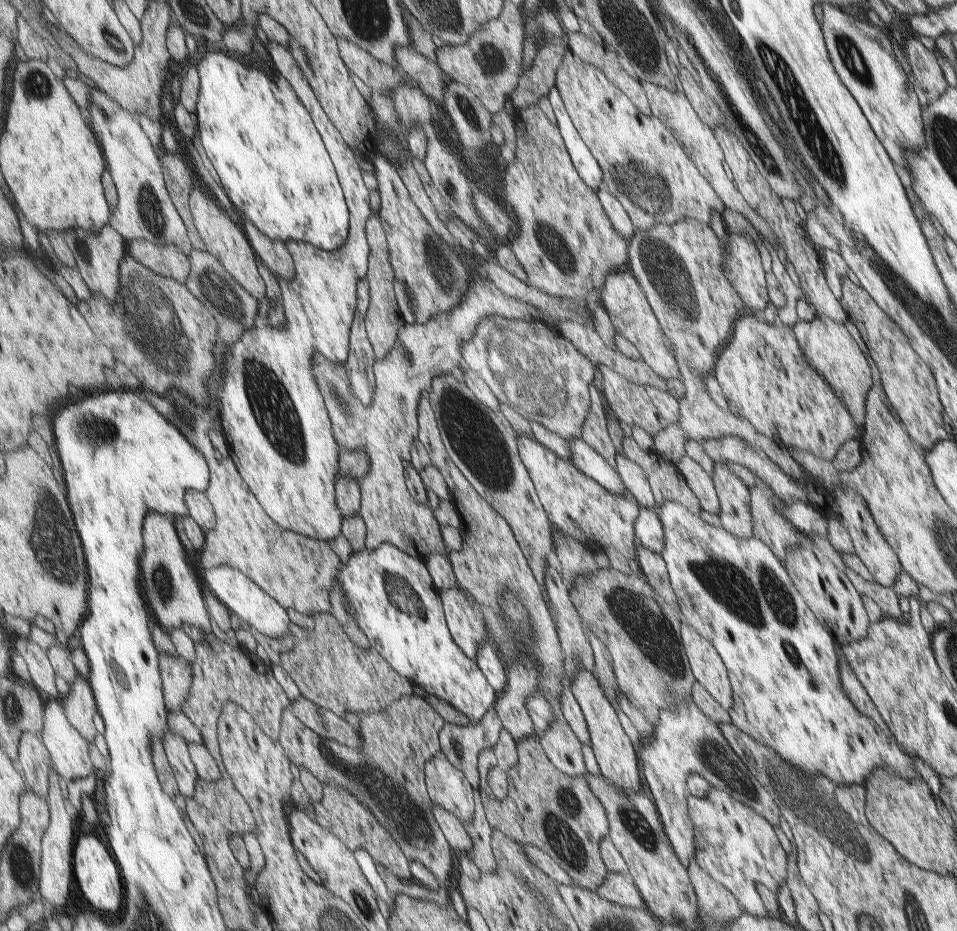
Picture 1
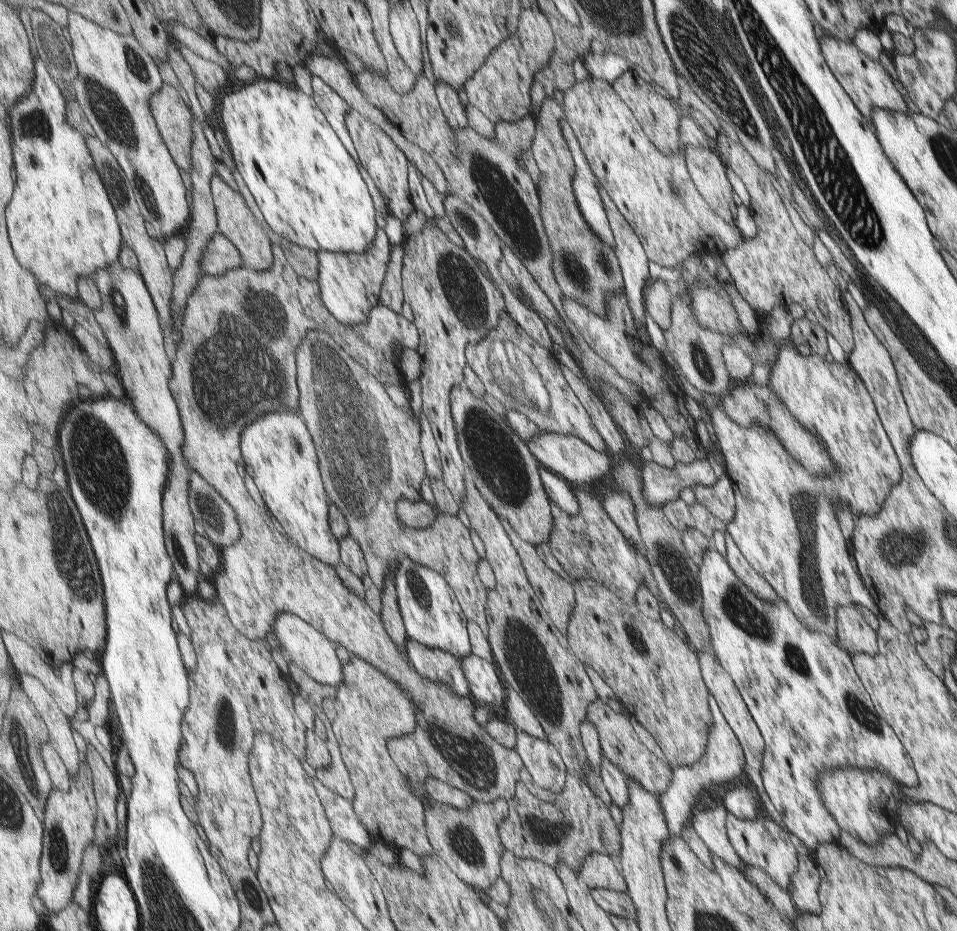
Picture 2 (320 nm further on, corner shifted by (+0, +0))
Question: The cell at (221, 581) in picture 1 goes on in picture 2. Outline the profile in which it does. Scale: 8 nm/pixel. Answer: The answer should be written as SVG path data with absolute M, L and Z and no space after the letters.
M281 613L273 634L277 636L287 659L293 660L323 686L337 689L346 682L346 670L339 660L336 644L322 631L315 630L311 624L307 624L301 617L293 613Z

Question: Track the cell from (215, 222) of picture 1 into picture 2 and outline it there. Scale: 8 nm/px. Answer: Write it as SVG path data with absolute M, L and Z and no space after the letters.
M216 172L212 178L212 193L218 212L219 232L223 233L241 251L244 266L256 271L269 270L274 265L275 242L270 237L268 230L259 224L259 220L255 218L255 213L247 206L241 192L235 190Z

